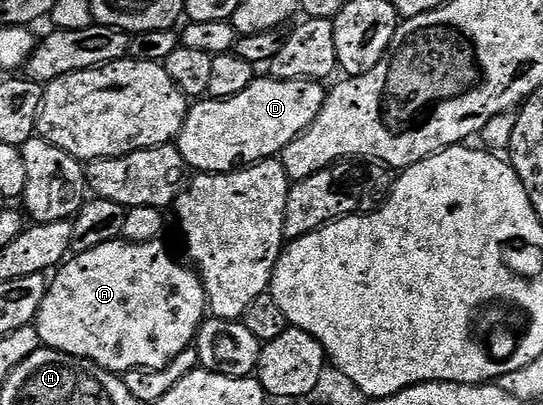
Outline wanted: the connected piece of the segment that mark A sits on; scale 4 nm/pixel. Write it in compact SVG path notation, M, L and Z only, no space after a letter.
M121 238L65 259L55 269L48 293L42 298L42 306L34 321L41 345L89 360L99 368L117 374L135 368L161 368L178 358L182 350L193 347L200 326L206 319L208 296L204 293L204 283L199 275L187 263L179 264L163 242L159 238L133 244Z

